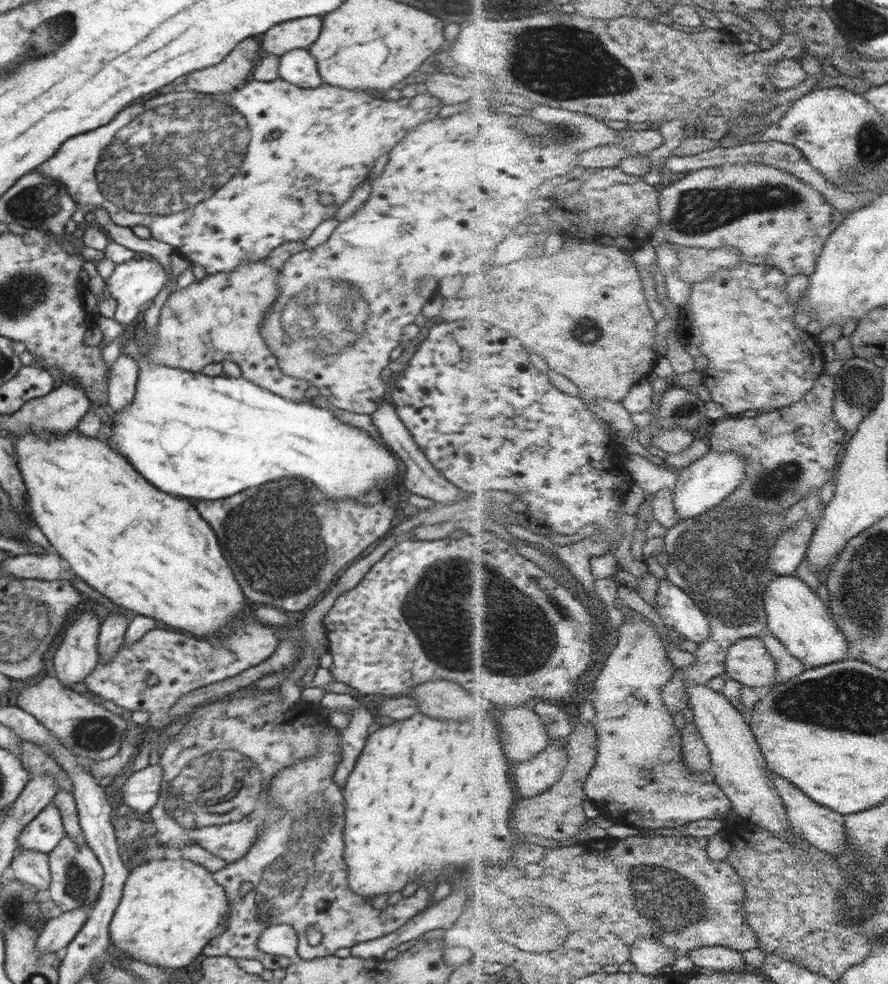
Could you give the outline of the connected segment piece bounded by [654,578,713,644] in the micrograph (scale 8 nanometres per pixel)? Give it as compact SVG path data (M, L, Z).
M670 578L662 580L656 596L658 606L654 608L664 623L699 644L712 636L709 614L680 585L674 584Z

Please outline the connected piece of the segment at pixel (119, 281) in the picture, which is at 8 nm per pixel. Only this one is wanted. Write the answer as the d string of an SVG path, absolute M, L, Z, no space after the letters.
M139 255L138 258L128 260L115 267L114 273L108 280L105 280L105 294L107 297L116 299L116 314L114 320L123 326L131 328L132 322L140 314L140 307L147 302L155 299L155 296L168 284L168 273L164 266L156 259L145 255Z

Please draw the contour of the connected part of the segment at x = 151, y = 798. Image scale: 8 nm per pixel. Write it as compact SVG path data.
M158 765L130 773L119 788L122 803L129 806L134 815L147 815L158 802L163 776L164 771Z

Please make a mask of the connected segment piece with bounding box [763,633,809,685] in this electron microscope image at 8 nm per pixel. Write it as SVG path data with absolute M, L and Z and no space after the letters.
M768 633L763 636L763 639L779 665L779 676L774 685L780 682L788 682L809 669L809 666L797 656L794 656L790 649L775 635Z

